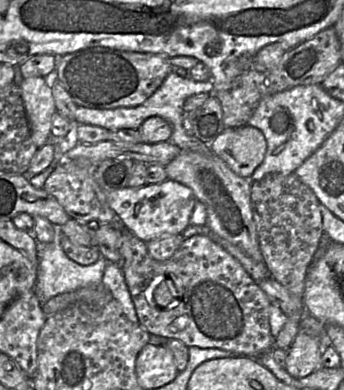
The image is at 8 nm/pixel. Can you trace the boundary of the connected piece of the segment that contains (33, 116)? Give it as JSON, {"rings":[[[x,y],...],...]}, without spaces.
{"rings":[[[29,77],[19,85],[31,140],[37,148],[50,140],[52,117],[56,112],[50,80],[47,77]]]}

